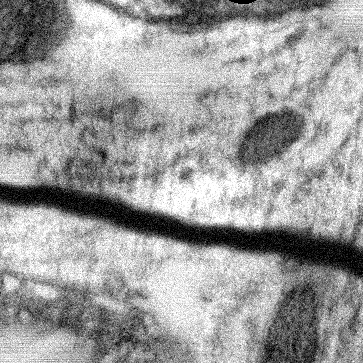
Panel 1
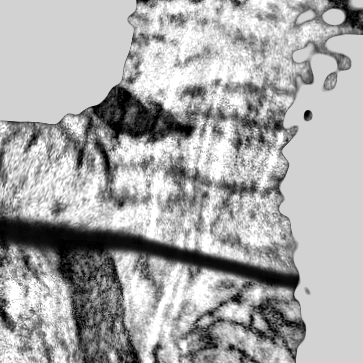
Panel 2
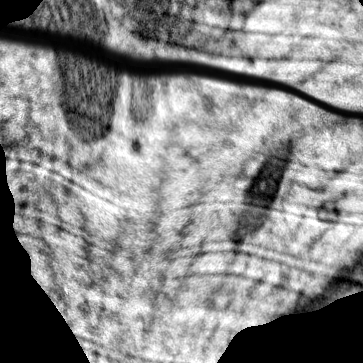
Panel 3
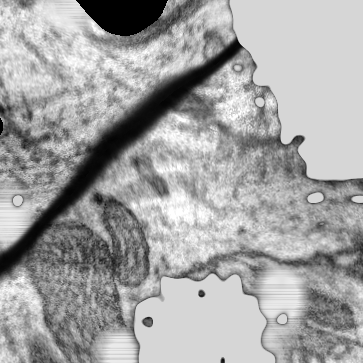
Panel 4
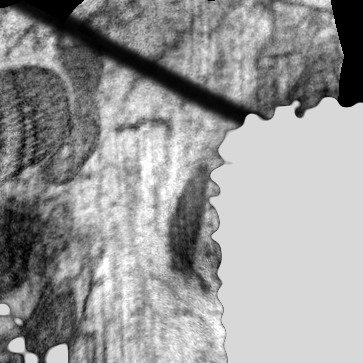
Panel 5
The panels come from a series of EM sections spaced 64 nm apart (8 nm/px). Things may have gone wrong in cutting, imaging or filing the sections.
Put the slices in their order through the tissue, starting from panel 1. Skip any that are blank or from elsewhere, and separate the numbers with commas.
1, 2, 3, 4, 5

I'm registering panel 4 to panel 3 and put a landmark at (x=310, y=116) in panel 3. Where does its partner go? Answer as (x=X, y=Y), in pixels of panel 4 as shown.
(x=237, y=120)

